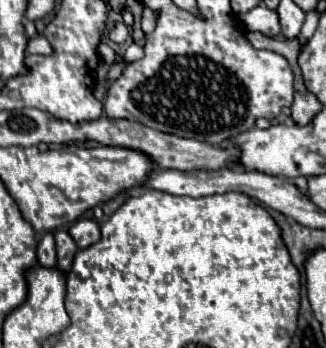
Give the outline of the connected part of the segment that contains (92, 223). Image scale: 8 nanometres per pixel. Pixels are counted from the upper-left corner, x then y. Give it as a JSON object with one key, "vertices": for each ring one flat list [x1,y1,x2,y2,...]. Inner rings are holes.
{"vertices":[[81,217,77,219,71,227,69,227,69,233,71,237,77,241,77,245,81,249,97,243,101,239,101,229,99,229,99,223,95,219,89,219,89,217]]}

